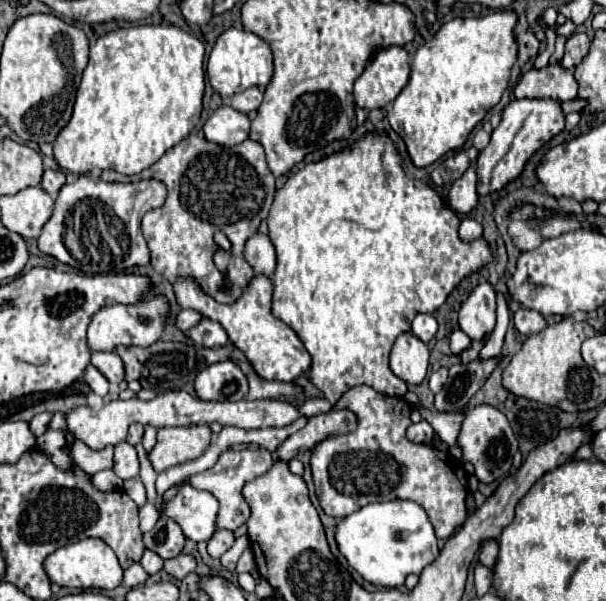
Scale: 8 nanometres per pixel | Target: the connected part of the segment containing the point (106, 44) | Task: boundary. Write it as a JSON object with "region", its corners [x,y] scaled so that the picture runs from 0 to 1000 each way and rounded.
{"region":[[[216,43],[163,60],[147,80],[147,106],[127,146],[120,190],[87,236],[87,263],[101,283],[144,290],[150,283],[190,283],[196,290],[233,290],[256,273],[272,250],[299,236],[328,203],[335,183],[338,77],[318,57],[292,43]]]}

